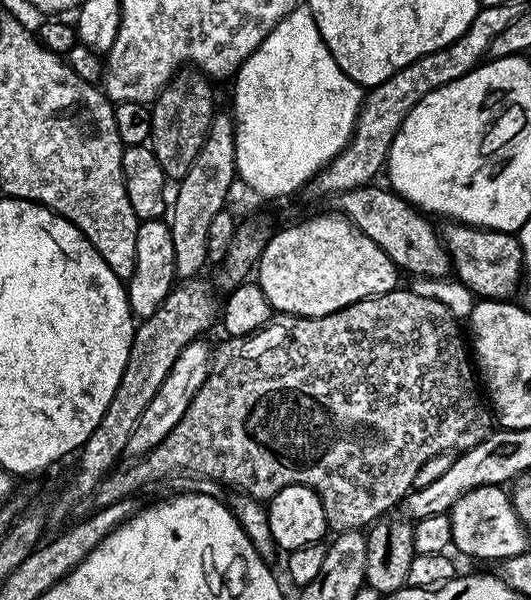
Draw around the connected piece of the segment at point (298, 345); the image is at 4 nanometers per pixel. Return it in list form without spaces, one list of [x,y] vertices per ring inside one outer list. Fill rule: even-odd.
[[[395,289],[374,299],[353,303],[324,317],[286,317],[281,320],[283,323],[271,322],[245,339],[227,338],[226,343],[220,344],[213,352],[208,377],[204,385],[200,385],[196,397],[192,397],[188,413],[184,413],[184,417],[176,421],[176,429],[172,429],[172,433],[168,433],[168,437],[164,437],[164,441],[160,441],[156,449],[152,449],[137,461],[130,461],[127,467],[122,465],[111,471],[99,485],[93,502],[98,507],[107,507],[121,499],[137,496],[136,493],[141,487],[146,487],[157,479],[166,479],[173,471],[187,471],[190,475],[203,475],[214,483],[235,487],[235,492],[250,495],[259,501],[269,501],[276,493],[280,493],[280,489],[288,489],[288,485],[310,487],[317,491],[324,505],[326,526],[334,533],[369,528],[375,521],[393,512],[390,510],[393,507],[395,510],[410,494],[416,481],[416,473],[420,473],[420,465],[424,465],[424,461],[445,451],[461,453],[480,445],[480,441],[484,441],[492,430],[492,411],[480,390],[475,368],[468,358],[468,343],[464,338],[463,328],[462,331],[458,328],[461,327],[459,320],[455,319],[452,313],[448,313],[448,309],[440,305],[440,301],[432,301],[432,297],[420,297],[413,289],[402,290]]]

